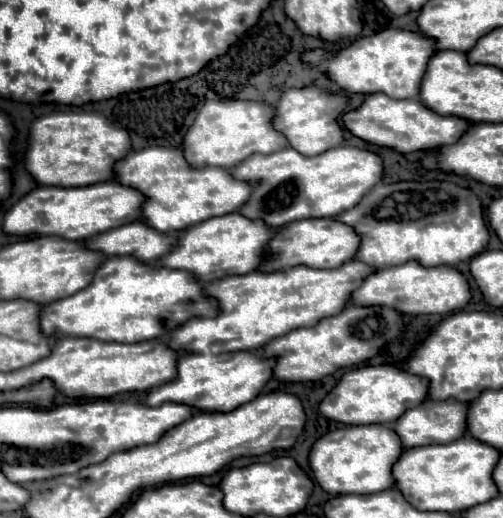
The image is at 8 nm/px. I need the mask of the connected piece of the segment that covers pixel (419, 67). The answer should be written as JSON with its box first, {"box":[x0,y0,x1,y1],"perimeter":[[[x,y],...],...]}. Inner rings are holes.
{"box":[303,29,437,99],"perimeter":[[[383,29],[371,37],[361,37],[361,39],[353,41],[339,53],[327,53],[323,49],[317,49],[317,51],[307,51],[303,55],[303,59],[309,61],[311,65],[315,65],[317,69],[329,73],[331,79],[349,93],[365,93],[365,95],[385,93],[385,95],[391,95],[393,99],[415,99],[415,97],[419,97],[421,79],[423,79],[423,75],[427,71],[427,63],[435,55],[435,51],[437,51],[435,41],[423,33],[413,33],[413,31],[405,31],[405,29]]]}

